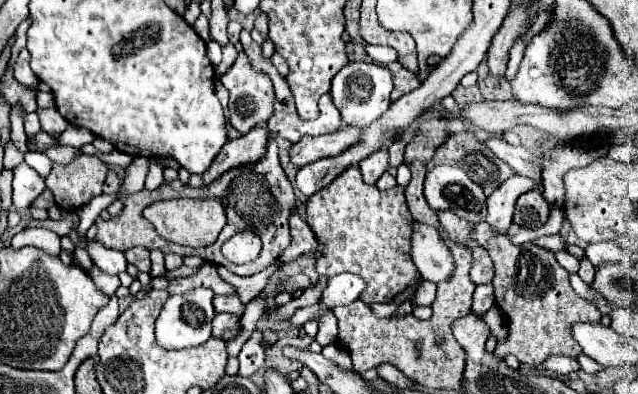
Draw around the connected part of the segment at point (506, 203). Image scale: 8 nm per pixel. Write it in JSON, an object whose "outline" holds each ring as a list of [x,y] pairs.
{"outline":[[[512,175],[510,179],[506,179],[488,199],[486,199],[486,205],[488,205],[488,217],[486,221],[498,229],[500,233],[506,233],[512,225],[512,213],[514,213],[514,203],[516,199],[530,191],[530,189],[536,189],[538,187],[538,181],[534,181],[532,177],[526,177],[526,175]]]}

